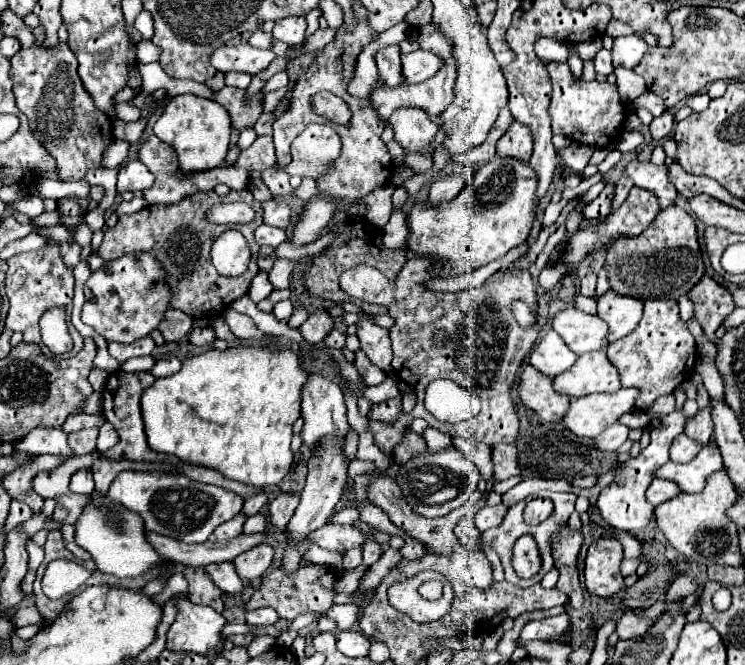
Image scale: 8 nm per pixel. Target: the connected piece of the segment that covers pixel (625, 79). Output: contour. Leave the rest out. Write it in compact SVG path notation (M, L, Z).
M616 68L614 74L618 78L616 84L618 84L618 92L620 92L624 104L632 104L632 100L638 98L646 90L644 80L638 78L638 74L634 74L632 70L628 70L628 68Z

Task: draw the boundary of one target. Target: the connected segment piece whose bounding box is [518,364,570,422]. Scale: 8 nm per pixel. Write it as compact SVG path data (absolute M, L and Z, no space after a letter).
M524 366L520 374L520 398L522 402L538 412L540 418L548 422L560 422L564 414L568 412L570 398L564 394L558 394L552 388L552 378L538 372L534 366Z

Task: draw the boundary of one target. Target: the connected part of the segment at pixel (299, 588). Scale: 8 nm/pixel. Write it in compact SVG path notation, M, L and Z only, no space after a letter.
M308 564L308 566L302 566L300 570L296 570L294 574L286 574L286 570L282 566L278 566L278 568L272 566L272 568L268 568L260 590L254 592L254 596L246 604L246 610L270 606L280 614L282 620L288 620L288 622L296 620L304 612L326 614L326 610L332 606L332 600L336 596L336 582L338 582L338 572L324 564Z

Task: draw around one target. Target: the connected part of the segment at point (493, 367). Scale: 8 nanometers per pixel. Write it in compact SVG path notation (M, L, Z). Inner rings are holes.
M410 258L394 282L390 282L380 270L372 266L354 266L340 276L340 288L348 296L388 306L390 316L394 320L394 326L390 328L390 340L394 350L392 368L396 376L406 384L414 386L418 394L418 404L410 414L400 414L400 418L390 424L368 422L368 428L374 436L374 444L392 458L394 446L402 442L414 418L424 418L432 428L438 428L440 432L452 436L458 434L460 438L476 438L484 444L500 444L500 442L512 444L520 430L518 412L512 400L512 384L516 382L522 360L532 350L538 338L538 328L536 326L530 330L520 328L510 312L510 304L512 300L520 298L530 306L534 306L536 310L532 276L528 272L510 272L500 282L492 282L492 278L488 278L482 286L462 290L456 294L424 290L422 282L430 278L432 274L428 274L428 262L424 262L422 258ZM438 328L448 332L450 342L446 346L434 348L432 332ZM436 378L454 380L462 388L476 392L482 400L482 414L474 416L474 420L456 424L452 428L448 428L448 424L440 424L438 420L434 420L434 416L430 416L424 406L424 394L428 384Z

